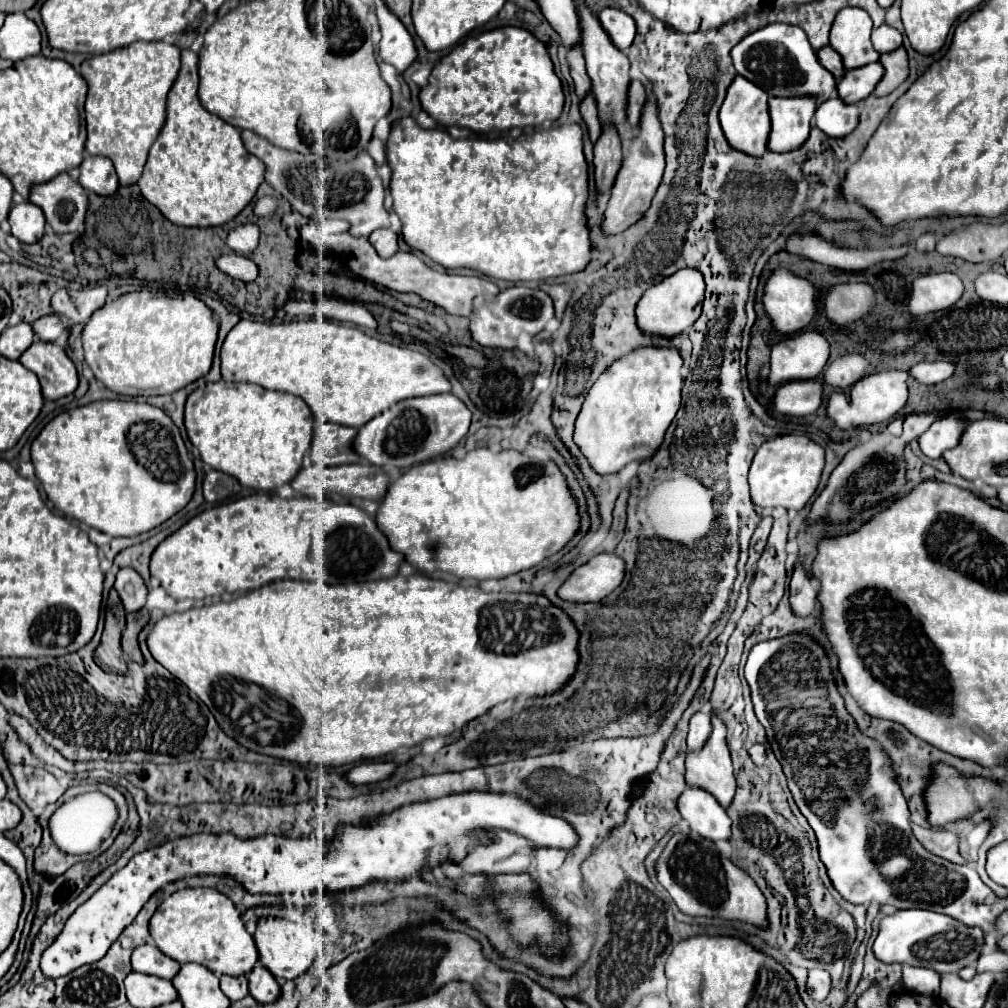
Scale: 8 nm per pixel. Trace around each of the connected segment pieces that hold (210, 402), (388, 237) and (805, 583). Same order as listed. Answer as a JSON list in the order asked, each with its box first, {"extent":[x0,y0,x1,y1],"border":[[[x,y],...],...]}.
[{"extent":[184,380,314,492],"border":[[[220,380],[198,386],[186,400],[184,426],[190,442],[200,450],[200,458],[204,464],[238,478],[242,486],[266,492],[274,490],[276,486],[288,484],[298,474],[298,470],[302,468],[302,458],[310,452],[314,438],[314,414],[302,398],[278,390],[266,390],[258,384],[246,382]]]},{"extent":[370,228,398,258],"border":[[[382,228],[382,230],[374,230],[370,234],[370,242],[376,248],[376,252],[382,258],[390,258],[392,254],[398,252],[398,236],[390,230],[390,228]]]},{"extent":[790,564,818,616],"border":[[[796,564],[792,572],[790,604],[798,616],[808,616],[818,606],[818,592],[812,586],[812,576],[804,570],[802,564]]]}]

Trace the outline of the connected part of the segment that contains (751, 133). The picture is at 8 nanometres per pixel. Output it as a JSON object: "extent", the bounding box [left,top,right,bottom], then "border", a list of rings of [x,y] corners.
{"extent":[720,76,770,156],"border":[[[736,76],[730,84],[724,104],[720,108],[720,124],[728,144],[748,156],[762,156],[766,152],[768,134],[770,134],[770,116],[768,116],[768,94],[752,84],[750,80]]]}

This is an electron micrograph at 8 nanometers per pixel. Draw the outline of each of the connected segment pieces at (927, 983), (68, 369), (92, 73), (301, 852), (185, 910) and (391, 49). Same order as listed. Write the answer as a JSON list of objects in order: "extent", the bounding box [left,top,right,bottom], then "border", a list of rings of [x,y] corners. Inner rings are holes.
[{"extent":[904,966,940,998],"border":[[[904,966],[904,986],[910,992],[918,992],[918,994],[932,994],[934,998],[938,998],[938,986],[940,986],[940,974],[936,970],[930,968],[912,968],[912,966]]]},{"extent":[20,340,78,400],"border":[[[34,340],[32,346],[20,356],[20,362],[38,376],[46,400],[68,396],[78,386],[76,366],[54,342]]]},{"extent":[80,42,180,186],"border":[[[136,42],[110,54],[82,62],[80,74],[88,84],[86,94],[86,152],[112,160],[122,186],[136,184],[142,176],[148,150],[166,120],[166,96],[180,70],[180,48],[166,42]]]},{"extent":[40,834,310,978],"border":[[[196,834],[196,836],[164,842],[156,848],[148,848],[148,850],[136,854],[122,870],[118,870],[106,884],[102,884],[102,888],[98,888],[98,892],[92,898],[88,898],[82,906],[76,908],[76,912],[68,918],[64,930],[58,934],[54,944],[50,948],[46,948],[46,952],[42,954],[40,970],[46,978],[60,978],[84,964],[90,964],[90,962],[96,962],[98,958],[102,958],[108,952],[108,948],[112,946],[112,942],[120,936],[120,932],[136,918],[136,914],[146,904],[146,900],[156,890],[160,890],[166,882],[180,880],[188,874],[228,874],[234,880],[242,882],[244,888],[252,894],[296,892],[300,888],[304,889],[306,884],[310,886],[310,882],[306,882],[306,860],[308,858],[310,858],[310,838],[284,838],[284,836],[276,836],[276,834],[266,834],[266,836],[250,838],[250,840],[240,840],[234,834],[220,834],[220,836]]]},{"extent":[150,888,258,976],"border":[[[182,888],[178,892],[170,894],[168,898],[164,898],[158,904],[158,910],[150,918],[150,936],[154,938],[156,946],[172,960],[176,960],[180,964],[200,962],[216,974],[230,974],[230,976],[248,974],[258,960],[256,944],[254,944],[252,936],[246,932],[244,922],[240,918],[240,912],[236,910],[234,902],[226,894],[222,894],[214,888]]]},{"extent":[378,6,418,72],"border":[[[380,6],[378,20],[380,20],[380,28],[382,28],[382,42],[380,42],[382,60],[392,64],[398,72],[404,72],[418,56],[414,40],[408,34],[408,30],[402,26],[402,22],[396,14],[392,14],[392,20],[390,20],[388,8]]]}]

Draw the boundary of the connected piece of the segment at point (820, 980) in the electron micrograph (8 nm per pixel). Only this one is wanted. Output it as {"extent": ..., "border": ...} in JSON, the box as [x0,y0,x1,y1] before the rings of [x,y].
{"extent":[808,970,832,1000],"border":[[[810,970],[808,974],[808,992],[814,996],[814,1000],[824,1000],[832,988],[832,978],[826,970]]]}

